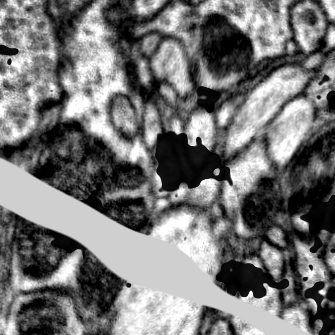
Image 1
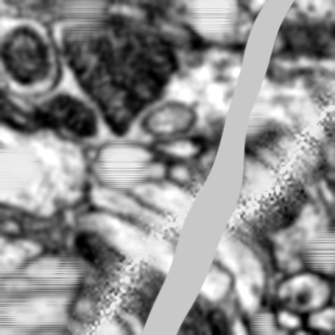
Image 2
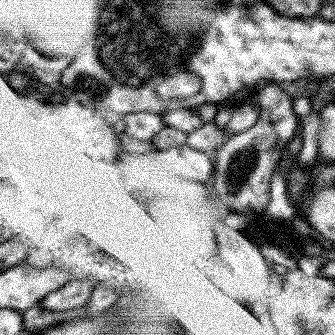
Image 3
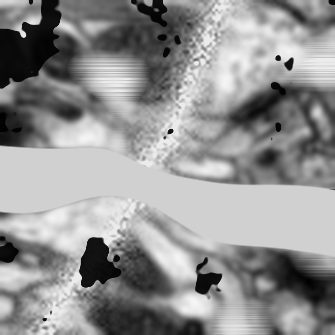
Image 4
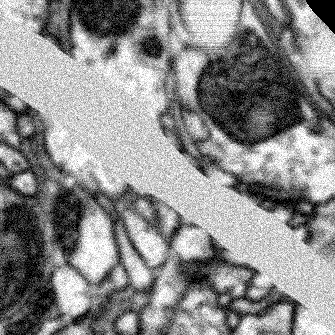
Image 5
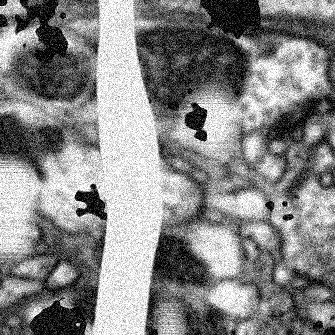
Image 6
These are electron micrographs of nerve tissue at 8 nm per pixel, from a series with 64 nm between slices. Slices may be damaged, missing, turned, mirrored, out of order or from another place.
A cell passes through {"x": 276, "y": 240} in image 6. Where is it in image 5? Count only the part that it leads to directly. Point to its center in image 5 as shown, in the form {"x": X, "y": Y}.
{"x": 141, "y": 278}

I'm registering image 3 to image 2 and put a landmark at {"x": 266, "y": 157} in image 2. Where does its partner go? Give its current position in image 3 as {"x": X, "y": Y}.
{"x": 251, "y": 103}

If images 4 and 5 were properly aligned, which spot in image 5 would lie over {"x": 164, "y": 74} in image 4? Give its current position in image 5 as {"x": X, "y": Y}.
{"x": 237, "y": 107}

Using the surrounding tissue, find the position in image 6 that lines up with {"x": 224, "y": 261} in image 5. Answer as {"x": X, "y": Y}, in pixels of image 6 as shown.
{"x": 298, "y": 155}

